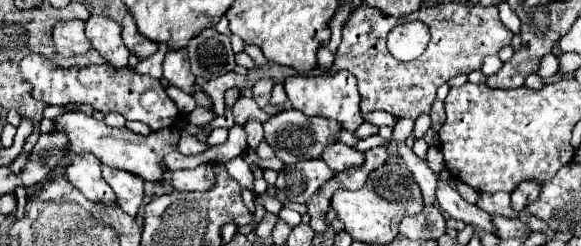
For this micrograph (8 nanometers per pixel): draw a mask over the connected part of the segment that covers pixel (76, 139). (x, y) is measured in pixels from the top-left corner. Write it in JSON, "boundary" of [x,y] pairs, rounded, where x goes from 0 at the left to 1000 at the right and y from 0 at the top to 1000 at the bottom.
{"boundary":[[[114,455],[114,463],[96,472],[90,496],[93,496],[90,545],[117,553],[117,610],[131,626],[148,626],[148,618],[162,626],[176,667],[238,707],[248,732],[282,724],[282,691],[279,691],[282,634],[303,610],[303,585],[310,569],[310,537],[303,520],[282,520],[282,528],[262,537],[258,553],[241,553],[220,520],[193,520],[176,488],[165,488],[162,472],[148,472],[145,455]]]}

